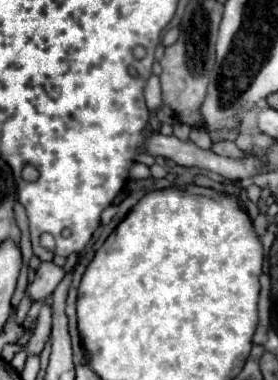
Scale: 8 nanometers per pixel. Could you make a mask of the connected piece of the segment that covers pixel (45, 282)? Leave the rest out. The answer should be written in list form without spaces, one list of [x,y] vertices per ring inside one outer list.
[[[41,263],[37,269],[35,279],[27,285],[27,295],[33,303],[43,301],[47,295],[53,293],[53,289],[59,285],[59,281],[63,279],[63,269],[57,267],[55,263]]]

